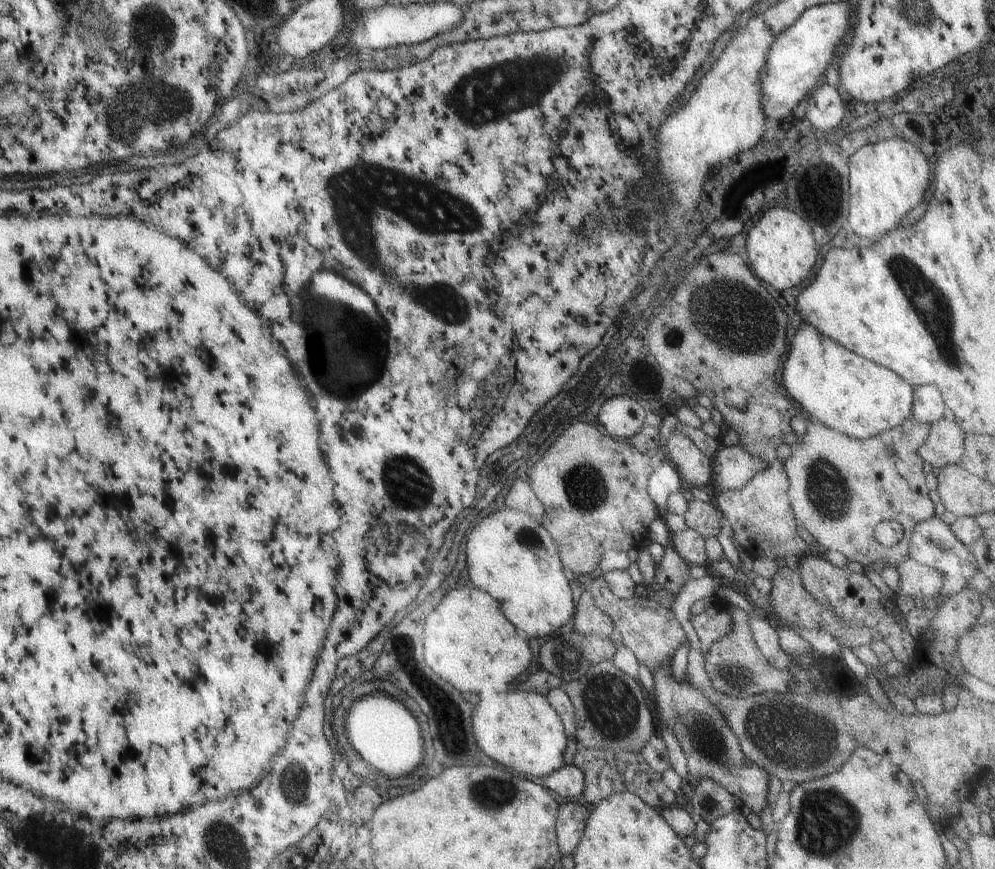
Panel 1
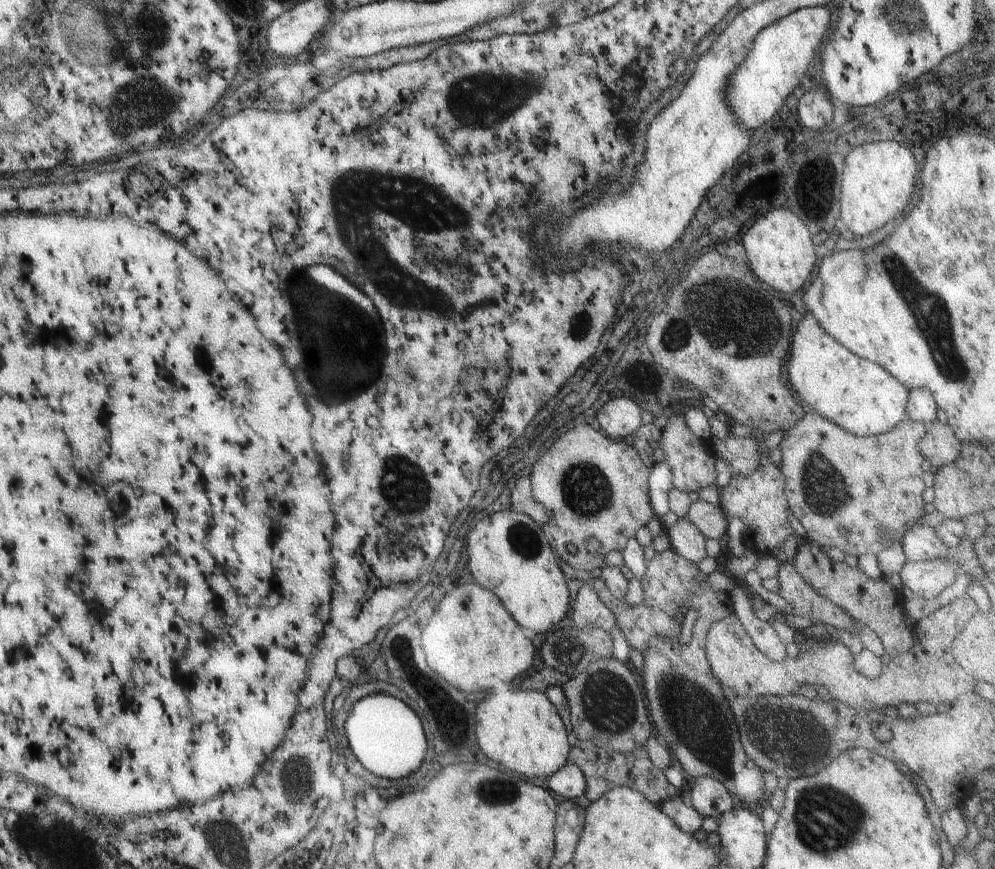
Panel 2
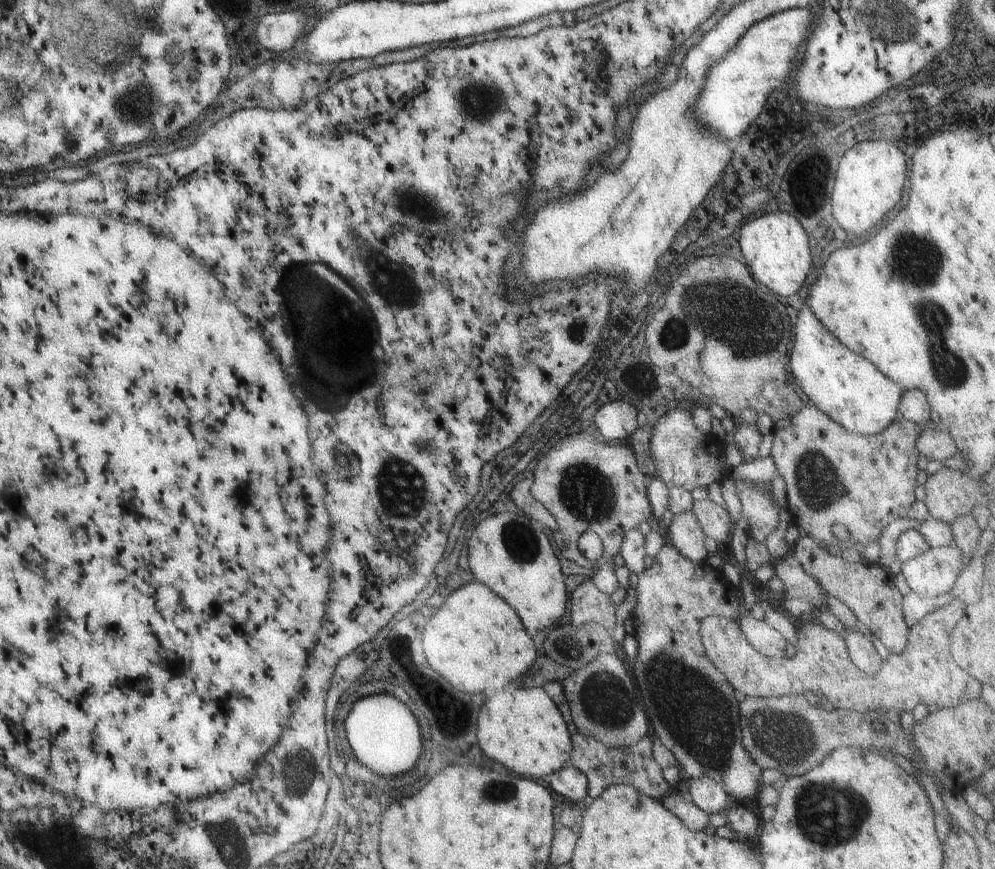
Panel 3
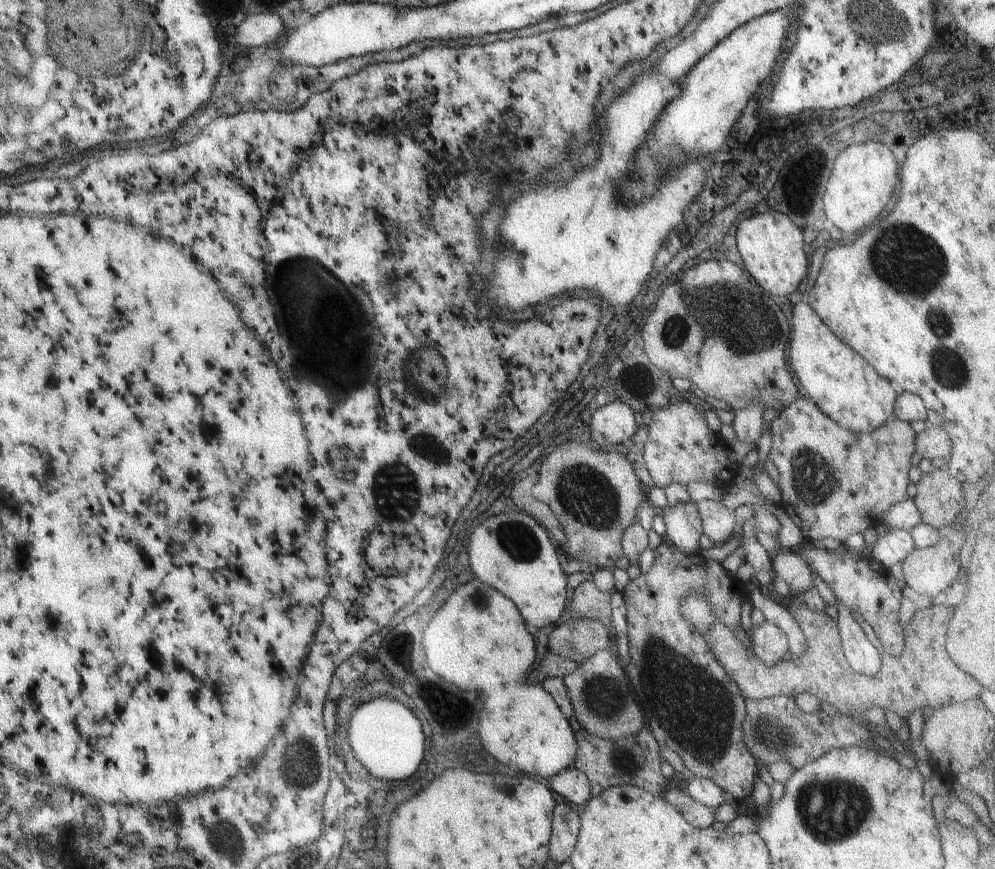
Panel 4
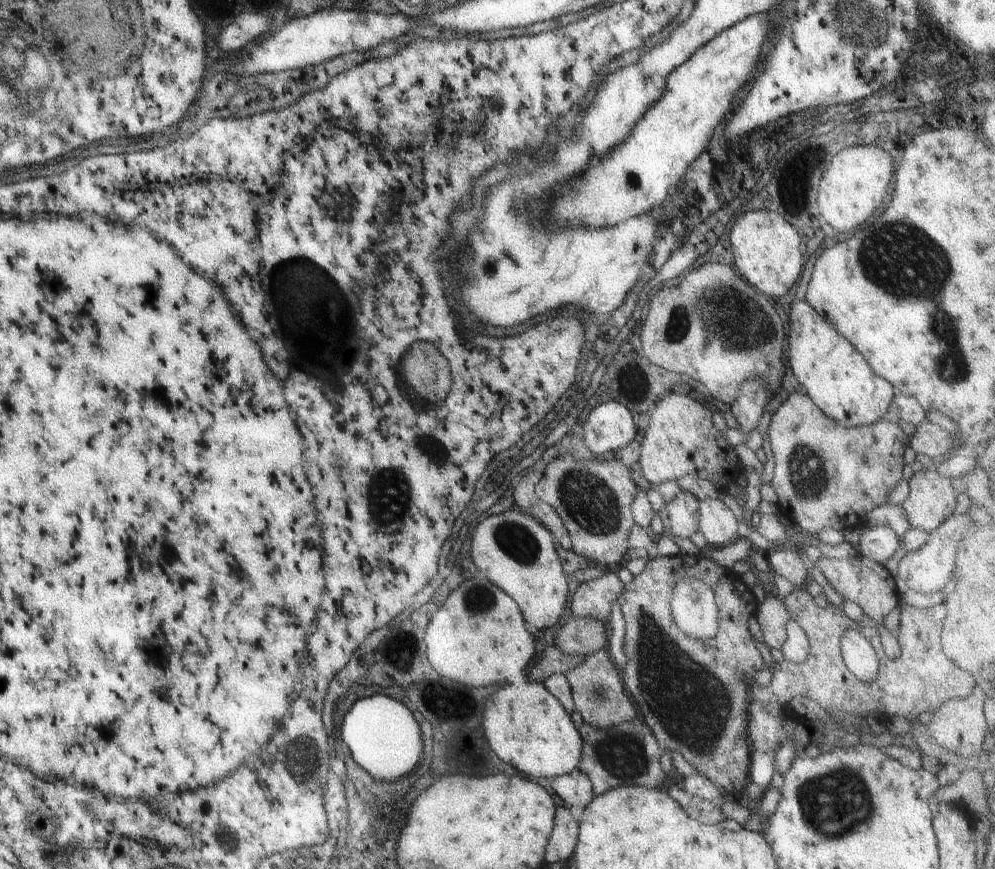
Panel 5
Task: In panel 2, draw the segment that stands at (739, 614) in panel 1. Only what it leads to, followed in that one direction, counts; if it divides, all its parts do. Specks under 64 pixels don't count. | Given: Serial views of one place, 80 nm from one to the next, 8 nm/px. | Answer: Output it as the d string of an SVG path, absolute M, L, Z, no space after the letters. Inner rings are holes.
M965 593L955 598L949 604L943 605L931 612L929 615L918 620L912 628L913 644L907 652L896 657L890 657L890 662L883 665L883 670L875 678L861 676L852 665L852 654L843 644L836 644L835 641L815 642L805 638L797 646L800 649L799 655L794 660L786 657L782 661L769 660L752 642L745 632L739 619L731 613L721 620L714 621L706 632L704 651L711 674L714 679L722 685L724 691L729 695L737 697L754 697L761 695L788 695L798 692L801 684L823 686L830 694L831 699L853 708L884 709L887 705L897 706L900 703L915 704L923 701L938 705L939 703L953 704L954 700L961 695L972 692L973 679L970 674L964 671L953 659L950 645L955 638L955 632L959 632L964 624L970 619L973 613L978 610L977 605Z

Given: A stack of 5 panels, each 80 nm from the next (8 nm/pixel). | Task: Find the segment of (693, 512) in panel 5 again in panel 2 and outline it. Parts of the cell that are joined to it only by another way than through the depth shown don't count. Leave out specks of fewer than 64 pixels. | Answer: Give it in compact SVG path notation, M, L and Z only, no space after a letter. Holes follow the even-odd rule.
M678 519L673 526L665 528L668 543L679 556L697 564L705 557L705 537L687 519Z

